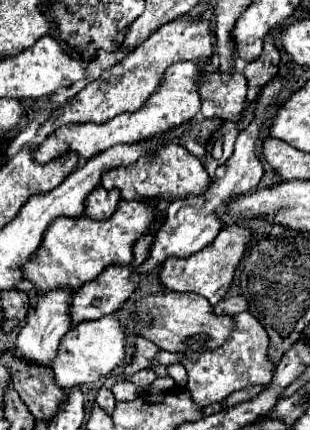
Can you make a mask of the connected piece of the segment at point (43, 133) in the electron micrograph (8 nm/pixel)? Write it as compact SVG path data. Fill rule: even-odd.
M176 18L176 20L160 26L160 30L156 30L148 40L140 42L140 46L132 48L122 60L118 60L114 66L104 70L98 80L90 82L70 102L56 108L52 112L50 120L38 130L36 138L40 138L40 142L44 142L48 134L52 134L56 128L60 128L64 124L72 124L72 122L102 124L122 112L138 110L146 102L146 98L160 86L160 80L170 64L182 62L182 60L194 62L200 58L210 58L212 56L210 48L212 48L210 22L202 22L198 18L194 18L194 20Z

